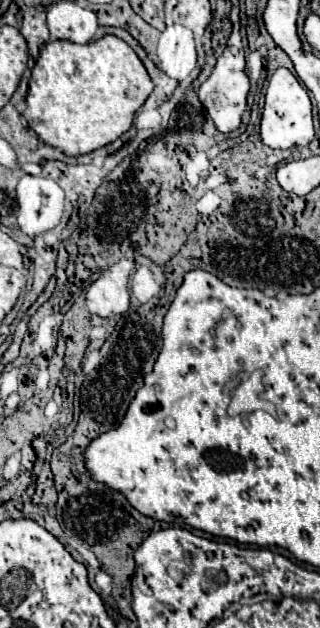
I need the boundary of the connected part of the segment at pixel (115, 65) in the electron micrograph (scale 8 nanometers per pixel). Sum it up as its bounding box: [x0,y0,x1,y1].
[23,34,153,156]

